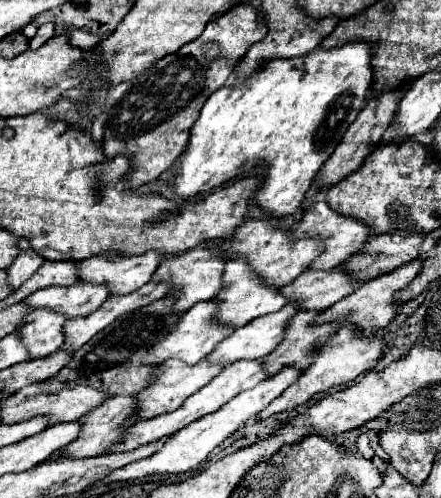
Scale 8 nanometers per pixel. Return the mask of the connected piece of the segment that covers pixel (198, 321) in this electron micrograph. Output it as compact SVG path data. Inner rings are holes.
M210 299L210 301L200 301L196 303L192 309L188 309L182 317L182 321L172 329L172 333L162 339L156 347L154 347L154 357L146 357L144 361L158 361L158 363L164 363L166 359L170 357L178 357L190 365L196 365L202 357L206 357L208 353L214 351L214 347L226 339L230 333L234 333L234 327L230 325L224 325L216 319L216 313L218 313L218 305L220 301L218 299Z

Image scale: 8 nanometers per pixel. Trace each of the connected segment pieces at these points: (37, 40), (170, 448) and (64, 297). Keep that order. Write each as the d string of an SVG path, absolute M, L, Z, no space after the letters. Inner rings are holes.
M44 23L38 27L36 35L30 39L30 49L38 49L42 43L46 43L54 35L54 23Z
M284 367L280 373L276 373L274 377L258 383L256 387L242 391L240 395L236 395L230 403L226 403L224 407L220 407L218 411L186 425L184 429L180 429L178 433L174 433L166 445L154 453L152 457L146 457L138 463L130 463L122 469L116 469L114 473L110 473L110 477L106 481L132 481L132 479L140 479L152 473L186 473L190 469L194 469L196 465L200 465L226 437L230 437L236 429L240 429L248 419L254 419L272 399L276 399L284 389L288 389L298 377L302 375L302 369L298 367Z
M76 281L74 285L62 287L44 287L30 297L26 297L26 303L30 307L50 307L50 309L62 309L68 317L78 317L92 313L102 301L108 297L108 285L106 283L92 283L92 281Z

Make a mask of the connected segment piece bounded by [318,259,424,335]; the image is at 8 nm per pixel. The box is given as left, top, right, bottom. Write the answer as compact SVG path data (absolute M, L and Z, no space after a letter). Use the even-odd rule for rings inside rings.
M414 259L414 261L410 261L410 263L406 263L406 265L398 267L398 269L394 269L390 273L384 273L384 275L380 275L376 279L370 279L370 281L364 281L362 285L358 285L358 289L350 297L344 297L336 305L332 305L326 311L322 311L318 315L318 323L330 323L334 319L348 319L350 323L354 323L356 327L360 327L360 331L366 333L366 335L384 329L396 317L396 313L400 309L400 303L394 301L396 293L402 291L420 273L422 263L424 263L422 259Z

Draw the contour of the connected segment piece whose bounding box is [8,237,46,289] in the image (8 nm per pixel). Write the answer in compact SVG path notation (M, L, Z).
M22 237L18 245L22 245L22 253L18 255L18 261L14 261L14 265L8 269L8 285L12 285L12 289L18 289L46 261L30 247L30 239Z

